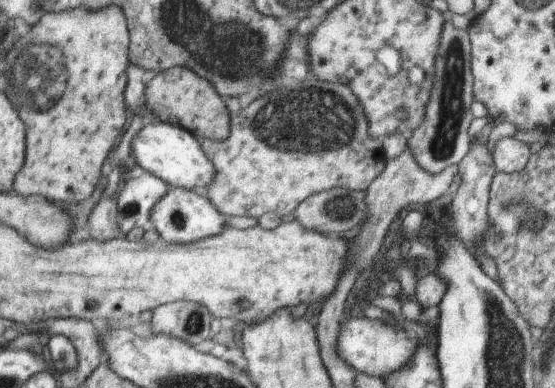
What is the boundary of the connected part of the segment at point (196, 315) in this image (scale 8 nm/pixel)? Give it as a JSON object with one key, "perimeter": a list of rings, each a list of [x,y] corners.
{"perimeter":[[[189,300],[162,304],[153,309],[152,330],[156,335],[172,335],[195,347],[211,339],[212,315],[204,305]]]}

